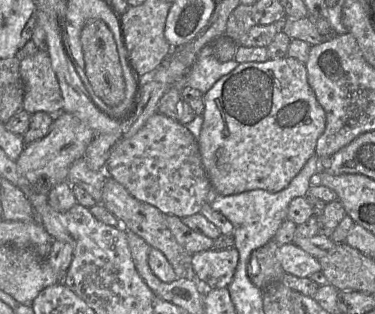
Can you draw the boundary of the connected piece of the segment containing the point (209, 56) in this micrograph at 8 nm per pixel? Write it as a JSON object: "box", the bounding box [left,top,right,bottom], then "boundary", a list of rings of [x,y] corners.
{"box":[182,45,238,94],"boundary":[[[211,45],[203,49],[196,62],[182,80],[183,87],[191,87],[206,94],[224,75],[238,66],[235,59],[220,62],[212,53]]]}

